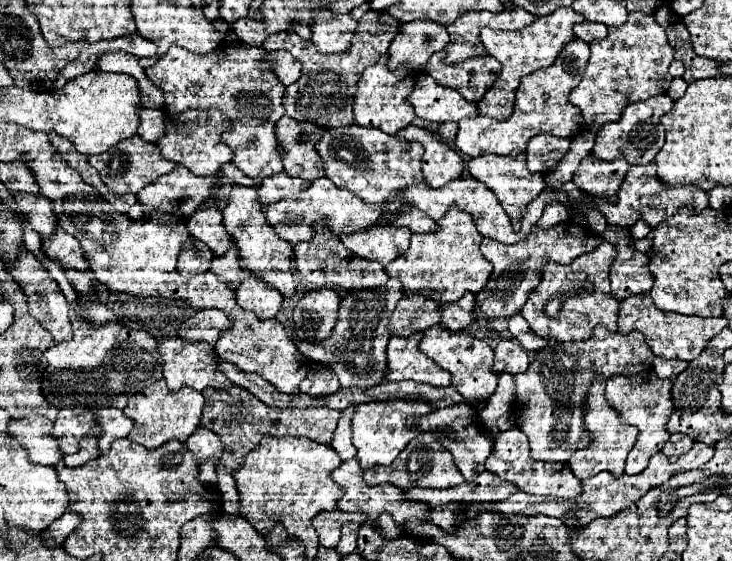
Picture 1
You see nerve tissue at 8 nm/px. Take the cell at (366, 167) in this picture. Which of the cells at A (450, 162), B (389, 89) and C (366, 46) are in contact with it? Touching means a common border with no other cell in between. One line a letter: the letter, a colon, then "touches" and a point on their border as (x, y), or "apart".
A: touches (422, 154)
B: touches (376, 127)
C: touches (340, 126)

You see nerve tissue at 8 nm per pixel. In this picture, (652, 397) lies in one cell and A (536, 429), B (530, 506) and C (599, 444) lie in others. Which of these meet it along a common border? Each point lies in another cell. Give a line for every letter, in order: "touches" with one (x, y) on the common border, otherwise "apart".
A: touches (629, 374)
B: touches (644, 468)
C: touches (622, 421)

